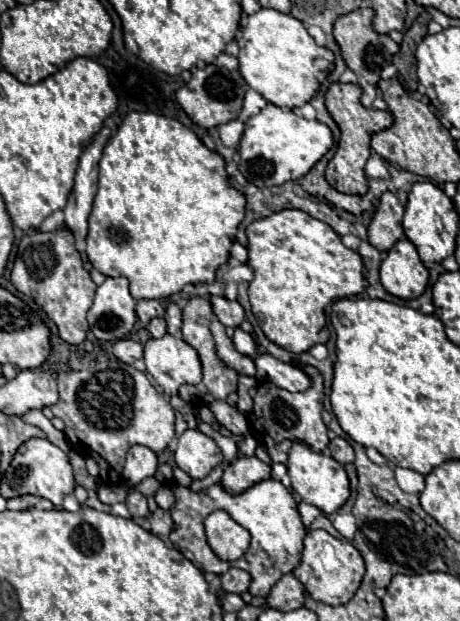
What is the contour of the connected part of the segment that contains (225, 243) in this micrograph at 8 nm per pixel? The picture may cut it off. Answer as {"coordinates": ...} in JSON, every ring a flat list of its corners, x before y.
{"coordinates":[[129,112,123,120,123,124,119,126,119,130,109,138,105,150,103,150,103,158,99,162,99,190,95,194,93,200,93,210,89,216,89,234,87,234,87,258,93,264,93,268,97,268,101,274,105,276,125,276,129,280,129,290,131,296,135,300,141,298,167,298,175,292,179,292,185,284,197,284,197,282,207,282,211,284,215,280,215,272,221,264,227,262,229,258,229,248,235,240,237,234,237,226,241,224,245,216,245,196,231,188,227,172,225,172,225,160,203,146,203,142,189,130,185,128,181,122,173,120,173,118,165,118,161,114,153,114,153,112]]}

